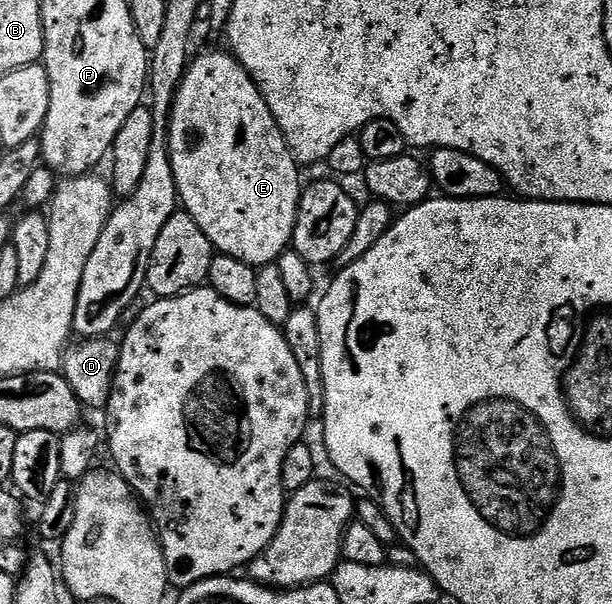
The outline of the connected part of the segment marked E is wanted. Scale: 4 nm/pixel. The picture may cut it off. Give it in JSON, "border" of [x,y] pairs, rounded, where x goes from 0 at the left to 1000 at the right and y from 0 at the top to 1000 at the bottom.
{"border":[[[377,84],[333,86],[322,99],[319,94],[309,104],[307,118],[301,123],[301,134],[294,139],[291,156],[281,171],[281,194],[275,199],[275,247],[278,248],[281,280],[284,281],[284,301],[294,323],[294,338],[299,349],[309,351],[317,361],[317,368],[324,368],[330,387],[337,387],[337,394],[346,402],[346,409],[355,419],[376,427],[389,427],[395,434],[413,440],[430,440],[449,437],[453,427],[462,417],[472,416],[477,402],[477,382],[484,373],[484,349],[490,339],[492,280],[487,276],[484,263],[477,260],[477,252],[471,245],[471,237],[454,209],[454,202],[448,202],[448,189],[441,189],[441,175],[435,175],[422,142],[412,134],[405,118],[387,103]]]}

